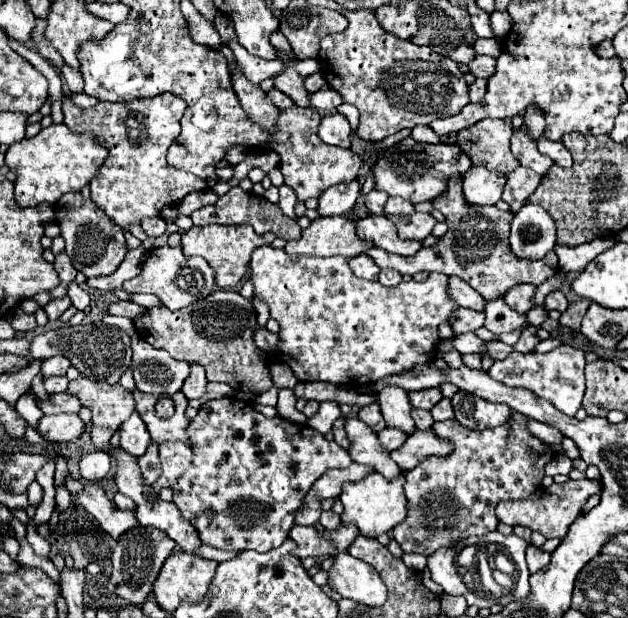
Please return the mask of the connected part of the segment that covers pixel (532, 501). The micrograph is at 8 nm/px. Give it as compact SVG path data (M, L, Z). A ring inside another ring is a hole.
M570 479L564 485L552 483L548 489L538 489L534 495L530 495L526 499L498 503L496 515L506 525L512 525L512 527L522 525L522 527L542 533L546 539L550 539L550 537L562 539L568 533L568 527L572 525L572 521L578 517L582 505L588 501L588 497L594 493L600 493L600 491L602 491L602 479L580 479L580 481Z

